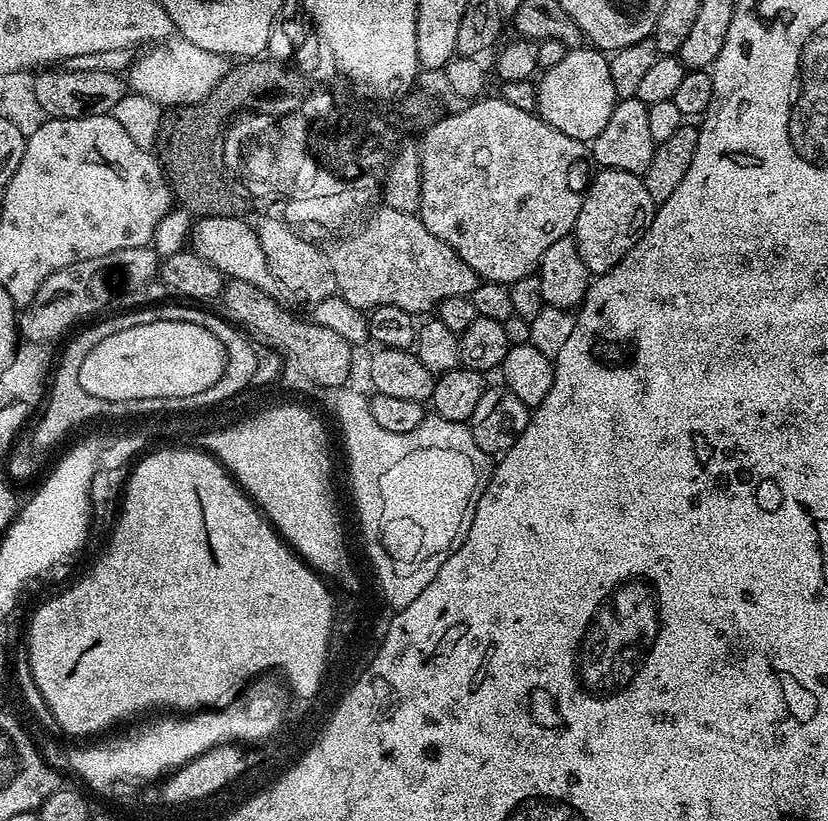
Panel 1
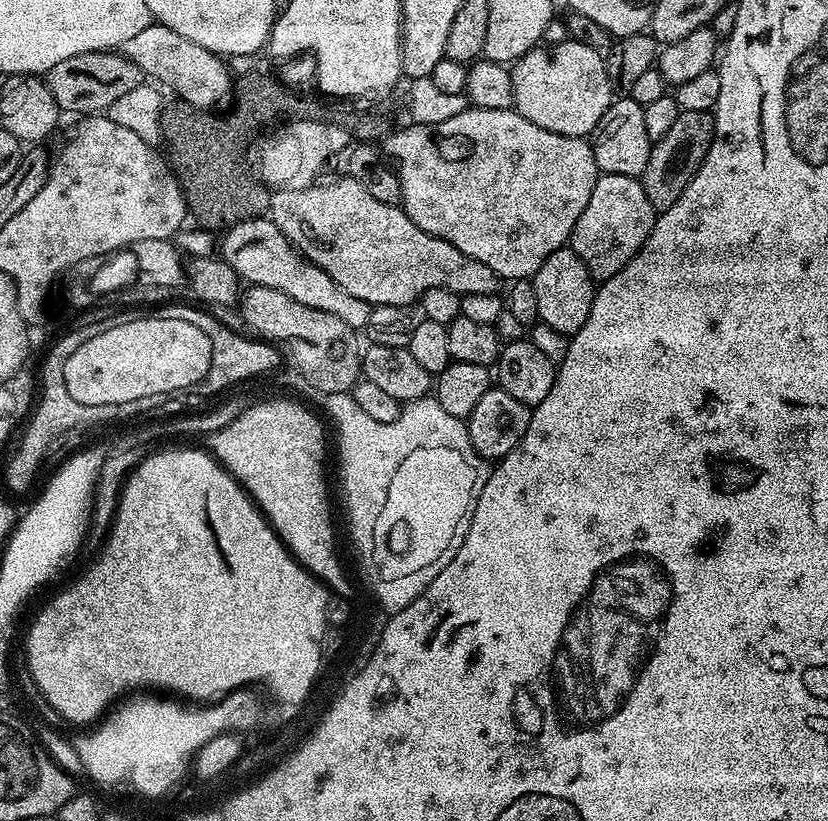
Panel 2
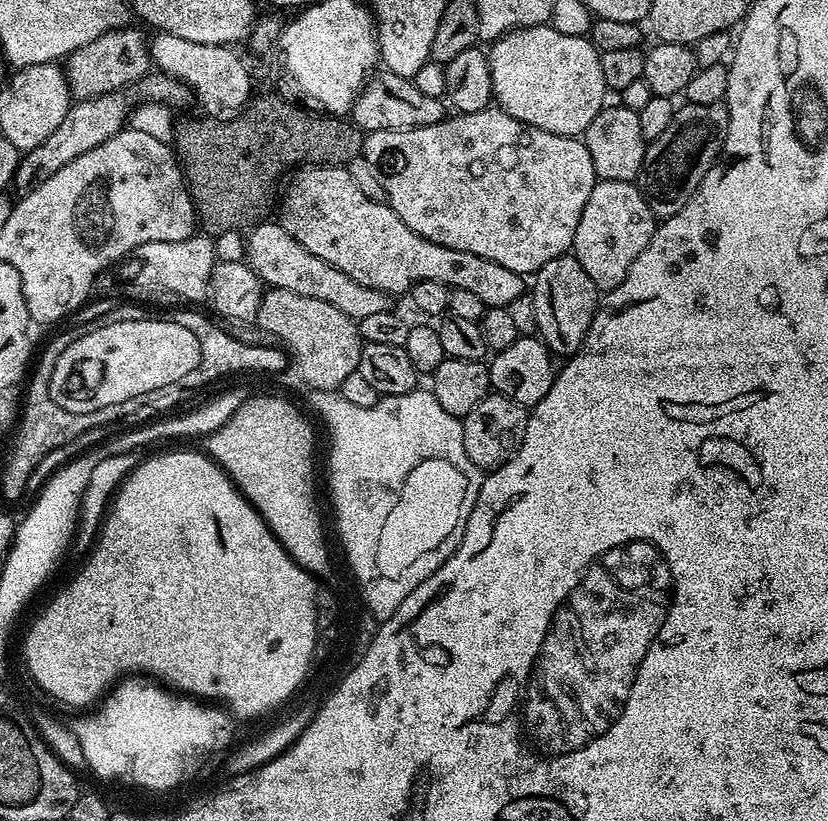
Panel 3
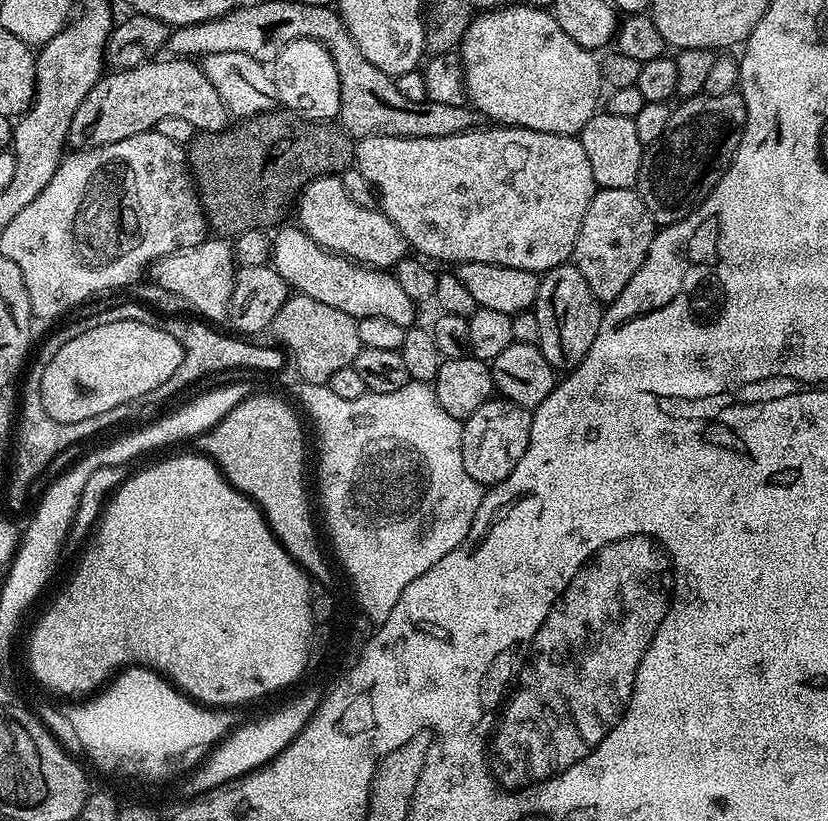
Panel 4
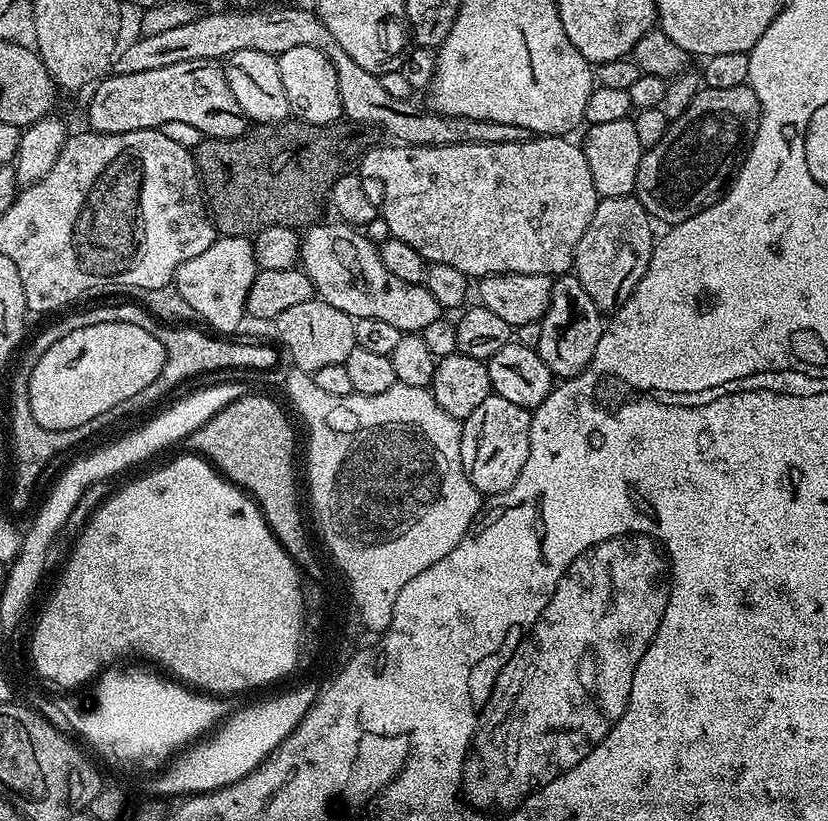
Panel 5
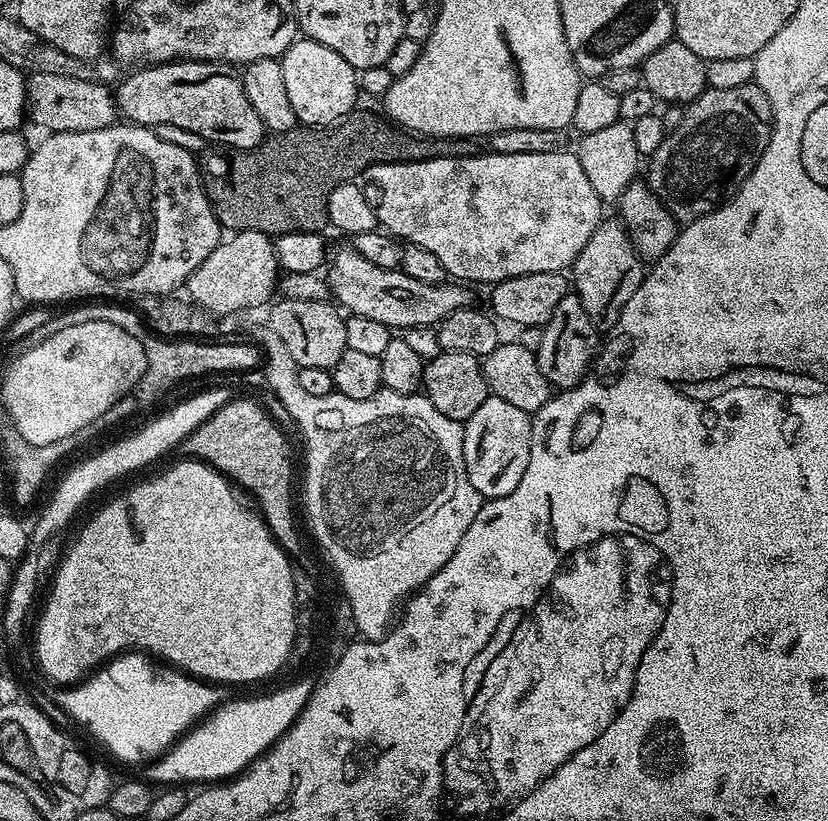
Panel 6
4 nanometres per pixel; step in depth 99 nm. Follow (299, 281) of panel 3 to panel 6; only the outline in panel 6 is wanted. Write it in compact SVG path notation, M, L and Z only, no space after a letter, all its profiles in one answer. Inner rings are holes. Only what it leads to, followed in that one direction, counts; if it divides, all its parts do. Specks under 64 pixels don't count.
M351 246L338 249L333 256L331 253L326 264L326 279L331 295L341 309L349 308L347 311L353 316L374 318L374 322L382 322L393 330L439 325L451 312L469 303L459 283L418 282L418 278L410 278L402 270L374 266L374 262L362 258L362 254L358 254L358 250Z

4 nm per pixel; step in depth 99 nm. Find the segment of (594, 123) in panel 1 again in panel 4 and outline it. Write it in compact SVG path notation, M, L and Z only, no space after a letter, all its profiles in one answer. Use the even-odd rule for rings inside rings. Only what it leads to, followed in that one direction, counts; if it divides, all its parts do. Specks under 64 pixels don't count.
M509 2L504 8L481 11L473 15L458 51L464 61L467 99L477 112L497 125L576 136L597 112L599 104L596 103L599 100L601 103L599 59L589 49L578 46L578 42L558 26L548 8L535 8L527 2Z

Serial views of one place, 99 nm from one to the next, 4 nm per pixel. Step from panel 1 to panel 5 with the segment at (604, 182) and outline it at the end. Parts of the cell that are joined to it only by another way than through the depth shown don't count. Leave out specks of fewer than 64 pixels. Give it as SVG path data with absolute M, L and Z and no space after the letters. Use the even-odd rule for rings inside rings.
M635 195L603 198L597 203L594 218L576 247L574 275L601 314L611 314L624 304L648 269L654 247L652 227L652 217Z

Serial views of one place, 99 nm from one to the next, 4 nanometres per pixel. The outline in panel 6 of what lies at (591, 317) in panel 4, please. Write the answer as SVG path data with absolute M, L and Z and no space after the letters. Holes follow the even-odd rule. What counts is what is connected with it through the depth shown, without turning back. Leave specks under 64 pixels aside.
M575 294L564 296L547 324L543 325L542 346L536 351L538 370L542 370L553 389L572 388L584 381L598 355L598 333L594 322Z

